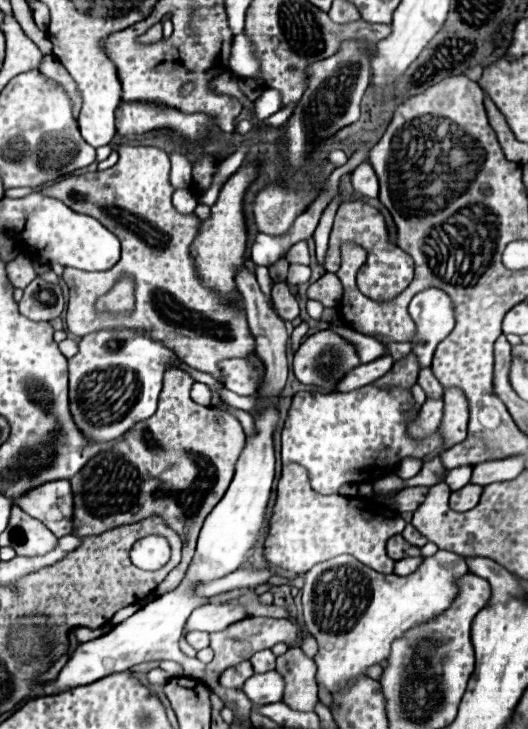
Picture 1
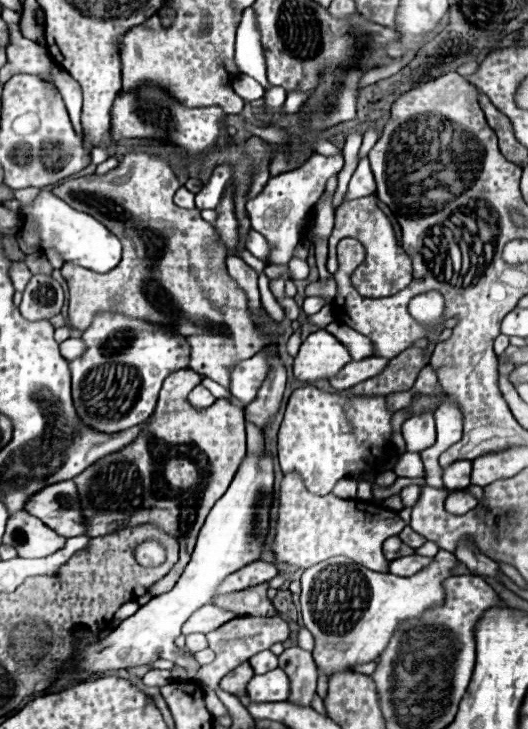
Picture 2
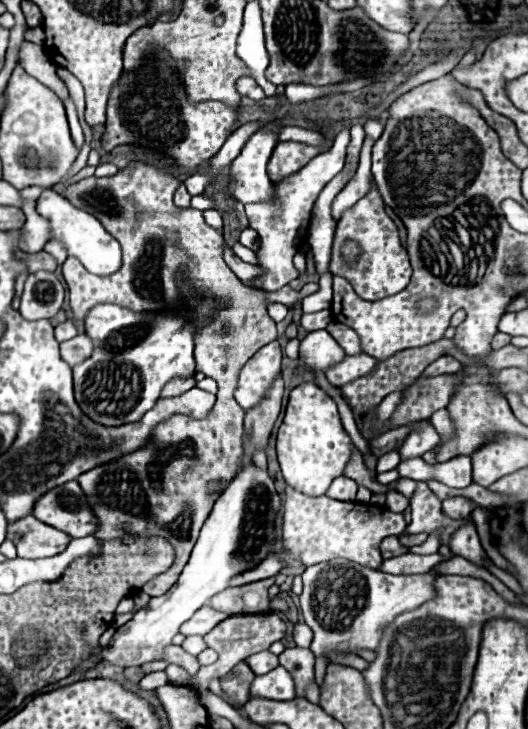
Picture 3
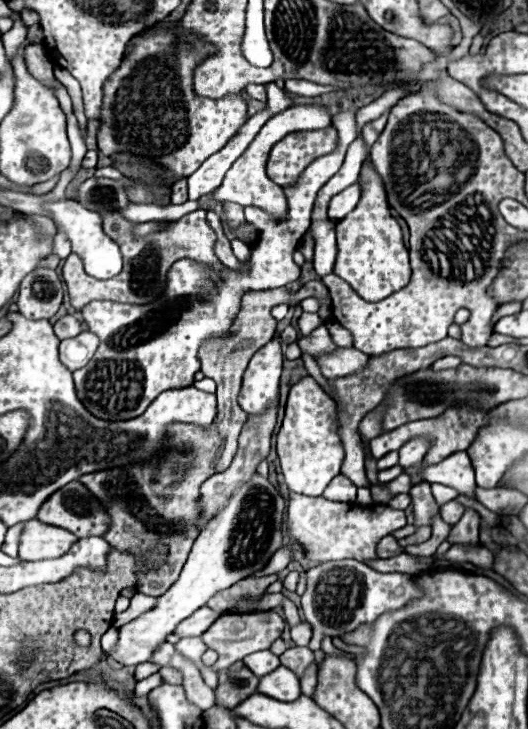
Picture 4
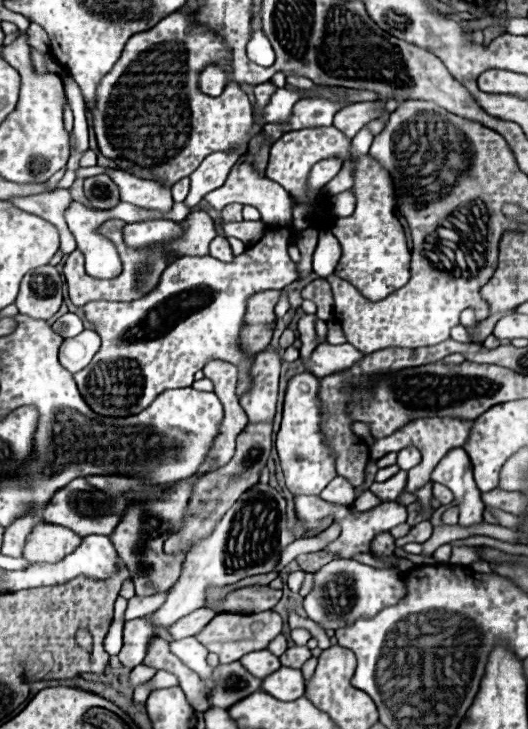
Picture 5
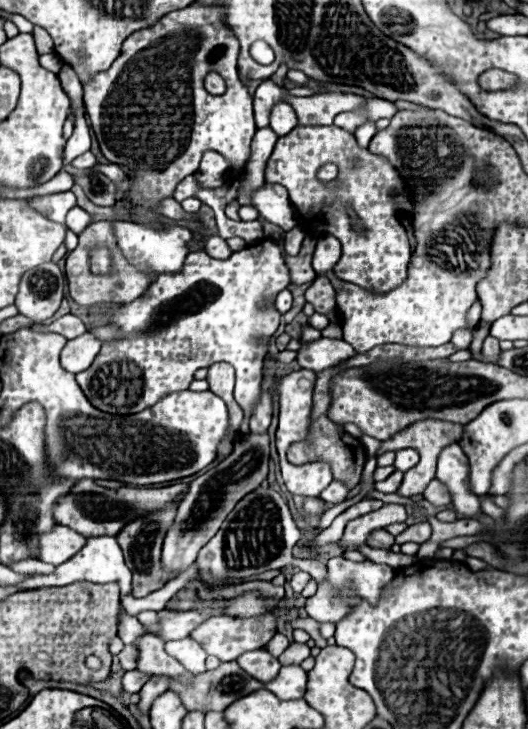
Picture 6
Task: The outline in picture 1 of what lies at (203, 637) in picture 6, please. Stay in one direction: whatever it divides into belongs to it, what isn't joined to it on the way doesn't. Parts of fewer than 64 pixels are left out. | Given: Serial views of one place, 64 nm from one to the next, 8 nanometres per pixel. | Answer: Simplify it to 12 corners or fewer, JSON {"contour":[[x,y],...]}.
{"contour":[[246,618],[210,634],[216,656],[200,680],[216,688],[224,670],[278,642],[294,646],[286,618]]}

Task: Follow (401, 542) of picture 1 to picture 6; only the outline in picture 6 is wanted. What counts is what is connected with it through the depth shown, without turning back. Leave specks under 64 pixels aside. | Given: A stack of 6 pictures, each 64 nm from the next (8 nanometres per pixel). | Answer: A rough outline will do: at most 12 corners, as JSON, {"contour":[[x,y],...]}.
{"contour":[[374,530],[366,538],[372,548],[386,548],[394,544],[394,536],[386,530]]}

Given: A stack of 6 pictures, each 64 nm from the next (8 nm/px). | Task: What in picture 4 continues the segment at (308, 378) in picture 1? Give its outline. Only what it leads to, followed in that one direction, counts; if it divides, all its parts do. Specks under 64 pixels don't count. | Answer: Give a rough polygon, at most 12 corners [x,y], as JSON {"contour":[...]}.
{"contour":[[318,326],[297,343],[302,352],[324,354],[336,346],[326,326]]}

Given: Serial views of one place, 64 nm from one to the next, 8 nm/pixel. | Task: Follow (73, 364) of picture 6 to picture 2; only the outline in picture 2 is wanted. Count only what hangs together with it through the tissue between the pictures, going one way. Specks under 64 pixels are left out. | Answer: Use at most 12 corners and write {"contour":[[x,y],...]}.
{"contour":[[68,338],[60,352],[68,362],[84,356],[82,338]]}

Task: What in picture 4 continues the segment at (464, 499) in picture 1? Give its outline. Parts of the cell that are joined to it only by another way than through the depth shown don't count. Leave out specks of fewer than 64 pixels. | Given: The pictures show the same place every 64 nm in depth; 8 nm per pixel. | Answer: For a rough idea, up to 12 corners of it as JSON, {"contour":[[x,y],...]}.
{"contour":[[456,500],[440,508],[444,522],[454,526],[462,518],[464,506]]}

